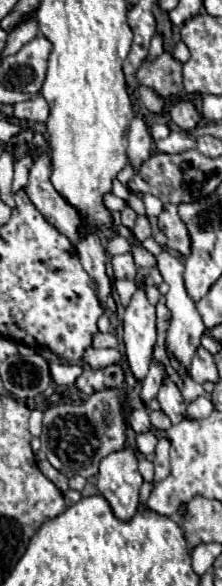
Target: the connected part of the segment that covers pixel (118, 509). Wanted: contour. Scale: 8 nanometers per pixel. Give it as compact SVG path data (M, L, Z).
M129 447L109 453L99 465L97 487L109 501L113 513L123 521L129 521L137 511L141 483L137 455Z

